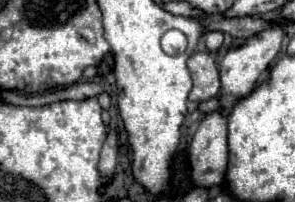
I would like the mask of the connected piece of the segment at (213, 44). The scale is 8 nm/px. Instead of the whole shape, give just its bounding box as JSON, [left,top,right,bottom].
[205,32,223,52]

